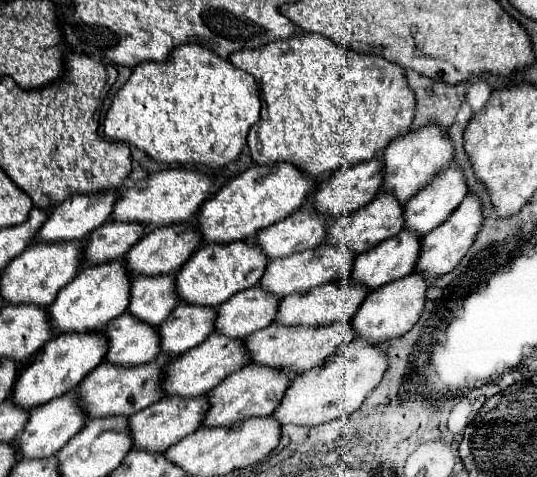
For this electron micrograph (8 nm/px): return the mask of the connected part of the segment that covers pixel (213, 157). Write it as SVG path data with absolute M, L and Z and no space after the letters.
M186 44L186 46L176 48L174 54L168 58L168 62L160 62L160 64L158 62L144 62L142 66L136 66L132 70L130 80L124 84L122 90L118 90L118 94L114 96L114 100L110 104L110 110L108 110L106 120L104 120L104 136L108 140L112 140L112 142L132 144L132 146L140 148L142 152L146 152L156 162L162 162L162 164L168 164L168 166L186 166L186 168L198 168L198 166L202 166L202 168L210 168L210 170L222 170L228 164L232 164L232 162L236 162L240 158L242 148L246 146L248 130L260 120L260 106L262 106L262 100L260 100L258 84L256 84L256 80L248 72L232 66L228 60L216 56L212 50L206 50L206 48L198 46L198 44Z

